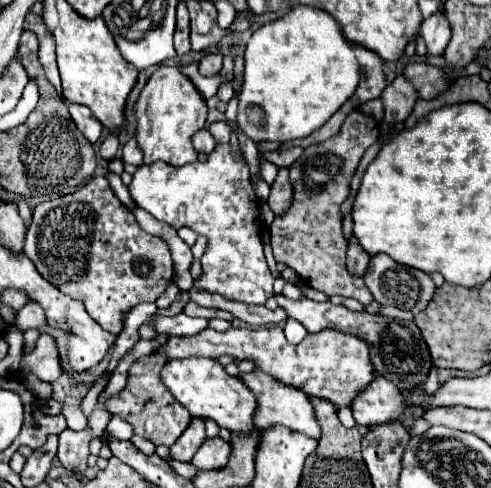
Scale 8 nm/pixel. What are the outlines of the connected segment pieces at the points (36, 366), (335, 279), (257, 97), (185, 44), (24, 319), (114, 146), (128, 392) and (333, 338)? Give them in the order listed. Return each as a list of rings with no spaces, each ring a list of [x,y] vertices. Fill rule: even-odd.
[[[40,334],[40,338],[34,342],[34,348],[22,354],[20,368],[48,384],[58,380],[58,376],[62,374],[62,368],[60,368],[60,358],[58,358],[54,338],[48,334]]]
[[[354,110],[344,120],[338,134],[326,142],[304,148],[302,156],[290,166],[290,182],[294,186],[294,202],[284,216],[276,216],[270,226],[272,252],[276,262],[292,268],[300,280],[326,296],[342,296],[360,300],[368,306],[374,298],[362,278],[354,278],[346,270],[346,246],[342,236],[340,204],[350,196],[350,180],[366,152],[378,140],[378,124],[372,116]]]
[[[296,6],[288,14],[260,26],[248,46],[246,46],[246,70],[244,70],[244,88],[238,96],[238,122],[242,130],[252,140],[294,140],[306,138],[320,126],[324,126],[330,116],[348,100],[352,98],[358,80],[360,80],[360,64],[354,56],[350,42],[346,42],[340,24],[324,10],[312,6]],[[248,106],[260,106],[264,110],[264,124],[250,124],[248,120]]]
[[[178,2],[174,48],[176,48],[178,56],[186,56],[190,52],[190,20],[188,20],[188,10],[186,10],[184,2]]]
[[[28,302],[16,316],[16,326],[20,330],[28,330],[28,328],[44,328],[46,326],[46,318],[42,308],[36,302]]]
[[[110,134],[100,146],[100,156],[104,160],[112,160],[116,156],[116,150],[118,150],[118,134]]]
[[[156,356],[156,364],[136,362],[128,374],[124,390],[118,396],[112,396],[106,404],[108,412],[112,416],[124,418],[132,426],[136,436],[156,438],[156,440],[152,440],[156,446],[172,446],[192,420],[188,410],[184,406],[180,406],[180,402],[176,402],[176,398],[172,398],[170,390],[160,382],[160,370],[162,370],[164,362],[168,362],[168,358],[160,358],[160,356]]]
[[[268,326],[258,330],[234,328],[226,332],[204,330],[196,336],[170,336],[166,346],[156,352],[164,352],[170,358],[214,358],[214,356],[234,356],[236,360],[252,360],[258,364],[258,370],[270,374],[272,378],[302,390],[308,398],[324,398],[338,408],[346,408],[354,398],[366,390],[374,380],[374,368],[368,354],[368,344],[356,336],[342,334],[336,330],[324,330],[318,334],[308,334],[300,344],[292,346],[286,342],[282,328]]]

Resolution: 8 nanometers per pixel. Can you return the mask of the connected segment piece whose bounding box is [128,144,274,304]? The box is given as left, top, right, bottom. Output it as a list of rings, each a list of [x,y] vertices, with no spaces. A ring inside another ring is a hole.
[[[218,144],[206,162],[194,162],[186,166],[170,166],[164,162],[154,162],[152,166],[144,164],[136,170],[128,190],[132,194],[132,200],[140,208],[150,212],[156,220],[166,222],[174,228],[186,226],[192,228],[198,236],[206,236],[208,246],[202,256],[202,276],[194,282],[194,286],[222,294],[228,300],[238,300],[246,304],[264,304],[270,296],[274,296],[272,292],[274,276],[264,258],[260,238],[258,196],[254,192],[254,186],[250,184],[250,172],[246,160],[236,160],[230,144]]]

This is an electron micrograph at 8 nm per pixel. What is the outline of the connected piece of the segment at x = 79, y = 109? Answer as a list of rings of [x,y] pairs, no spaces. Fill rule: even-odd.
[[[70,104],[68,108],[78,130],[88,138],[88,142],[96,142],[102,134],[102,124],[94,118],[94,114],[86,106],[80,106],[80,104]]]

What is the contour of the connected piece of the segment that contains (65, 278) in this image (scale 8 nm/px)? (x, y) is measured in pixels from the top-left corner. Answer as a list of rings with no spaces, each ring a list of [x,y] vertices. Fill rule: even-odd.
[[[94,176],[80,190],[42,202],[34,208],[32,224],[26,232],[24,254],[34,262],[36,270],[58,290],[84,302],[86,312],[108,332],[120,334],[124,328],[126,314],[140,302],[156,302],[174,278],[174,268],[170,260],[170,250],[164,240],[146,234],[132,212],[116,198],[114,190],[108,188],[108,180],[104,176]]]

